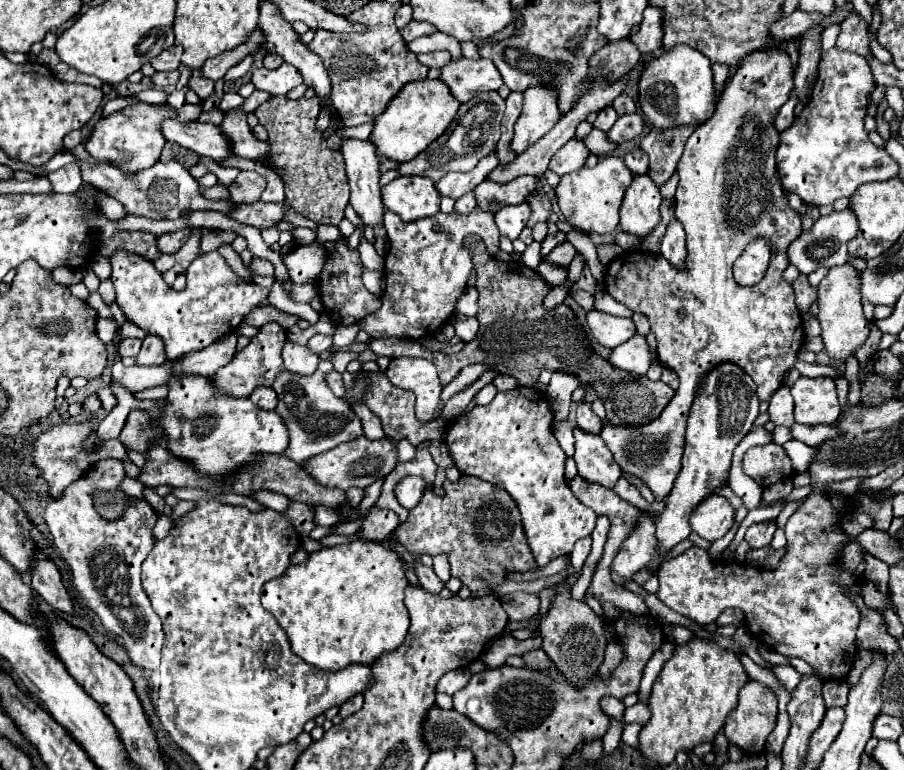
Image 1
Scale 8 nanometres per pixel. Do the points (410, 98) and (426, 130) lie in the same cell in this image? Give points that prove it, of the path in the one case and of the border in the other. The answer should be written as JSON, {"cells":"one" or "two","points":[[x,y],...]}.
{"cells":"one","points":[[430,119]]}

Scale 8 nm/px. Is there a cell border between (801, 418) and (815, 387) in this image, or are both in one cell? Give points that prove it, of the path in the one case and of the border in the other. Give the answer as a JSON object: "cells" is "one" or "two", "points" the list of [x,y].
{"cells":"one","points":[[815,413]]}

